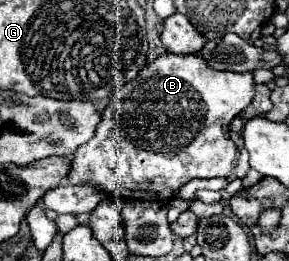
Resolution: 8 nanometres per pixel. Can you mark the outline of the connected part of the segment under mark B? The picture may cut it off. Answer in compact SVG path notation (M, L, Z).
M160 54L154 62L138 72L138 78L134 78L134 82L128 82L114 94L114 122L110 122L110 128L106 130L100 130L98 126L94 138L76 150L74 166L68 176L70 184L82 186L86 182L92 182L118 200L152 202L150 192L176 192L186 182L196 178L230 176L236 160L236 144L230 138L228 126L234 116L238 116L252 102L254 88L256 84L252 80L252 72L220 72L206 66L206 62L194 54Z

